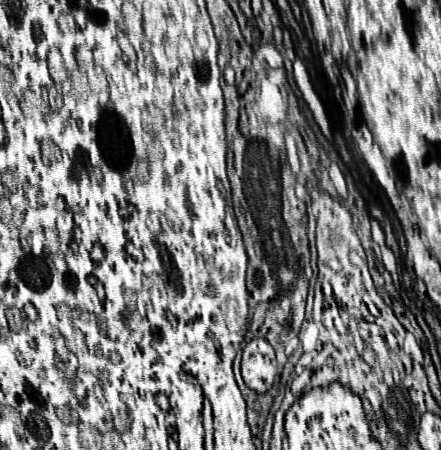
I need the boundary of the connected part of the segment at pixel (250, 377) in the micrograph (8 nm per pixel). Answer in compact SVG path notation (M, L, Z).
M254 338L242 350L242 378L254 392L262 394L272 388L278 372L274 348L264 338Z

